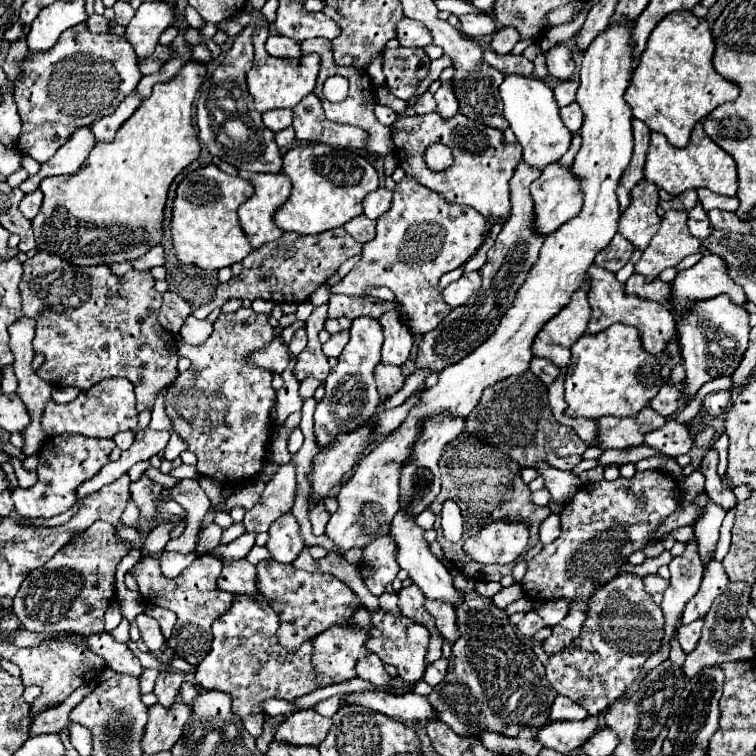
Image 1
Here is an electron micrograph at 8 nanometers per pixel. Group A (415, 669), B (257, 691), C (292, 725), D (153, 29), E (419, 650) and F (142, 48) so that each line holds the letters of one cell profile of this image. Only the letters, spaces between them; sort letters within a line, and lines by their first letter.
A E
B
C
D F

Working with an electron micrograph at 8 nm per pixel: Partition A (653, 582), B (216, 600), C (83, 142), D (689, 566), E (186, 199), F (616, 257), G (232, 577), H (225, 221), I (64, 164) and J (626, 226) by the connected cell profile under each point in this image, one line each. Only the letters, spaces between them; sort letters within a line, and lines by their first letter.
A
B
C I
D
E H
F
G
J

